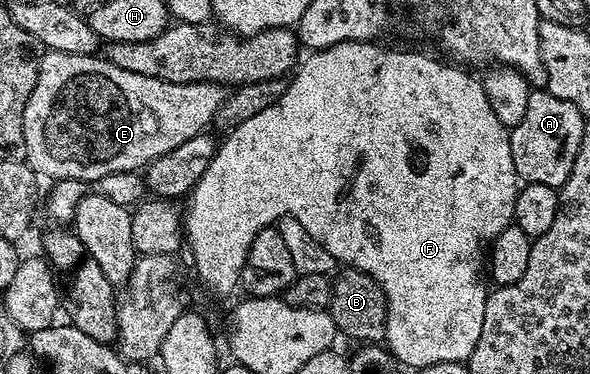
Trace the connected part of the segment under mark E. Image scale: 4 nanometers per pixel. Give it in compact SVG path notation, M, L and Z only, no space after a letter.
M47 50L40 57L39 71L37 72L37 84L33 84L33 92L29 96L29 104L25 104L25 155L26 163L32 167L35 173L49 180L60 178L72 178L73 180L97 184L101 176L109 176L109 172L129 172L130 170L142 171L153 160L165 156L165 152L173 152L185 140L193 140L193 136L204 133L214 123L215 115L229 95L228 87L218 86L215 82L190 82L189 84L173 84L153 76L137 76L137 72L125 72L125 68L117 68L117 64L108 62L106 57L95 54L73 55L69 52Z

